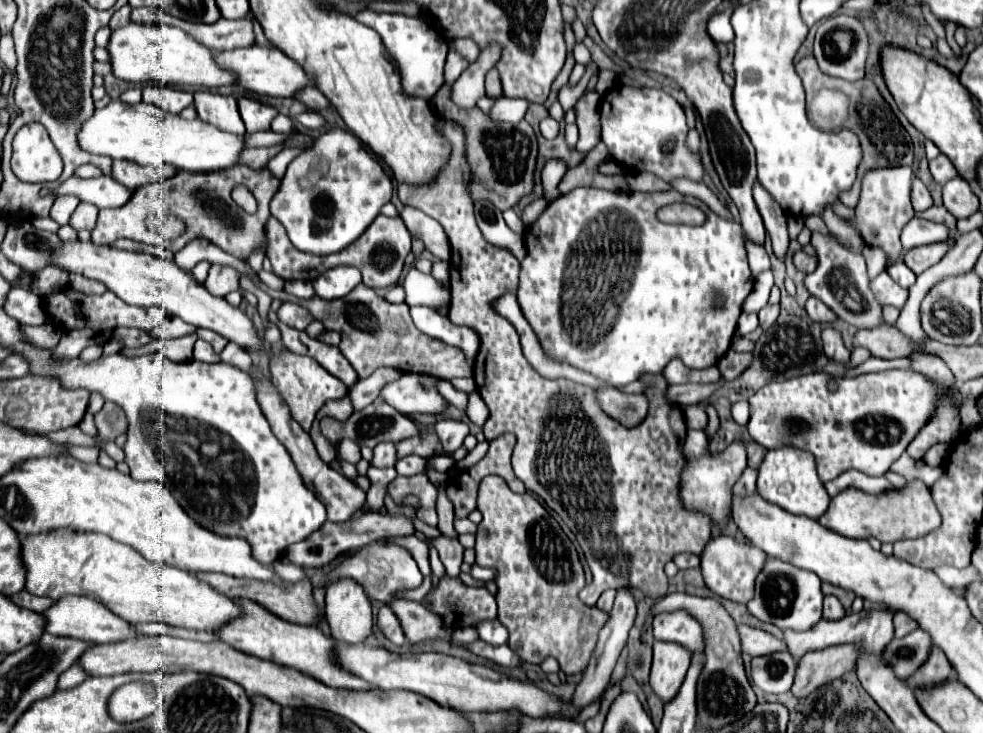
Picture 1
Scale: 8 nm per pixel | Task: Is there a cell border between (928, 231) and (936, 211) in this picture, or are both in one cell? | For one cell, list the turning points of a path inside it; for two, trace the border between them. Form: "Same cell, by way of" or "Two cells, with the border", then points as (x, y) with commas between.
Two cells, with the border (915, 216), (922, 217), (922, 219), (927, 219), (936, 223), (944, 223), (947, 226), (950, 226), (950, 233), (952, 235)

